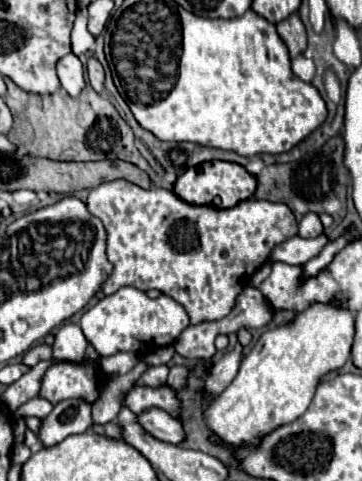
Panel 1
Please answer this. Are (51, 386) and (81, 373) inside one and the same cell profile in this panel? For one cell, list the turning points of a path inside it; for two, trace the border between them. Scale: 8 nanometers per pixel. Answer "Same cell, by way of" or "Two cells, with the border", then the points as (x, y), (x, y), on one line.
Same cell, by way of (67, 368)

